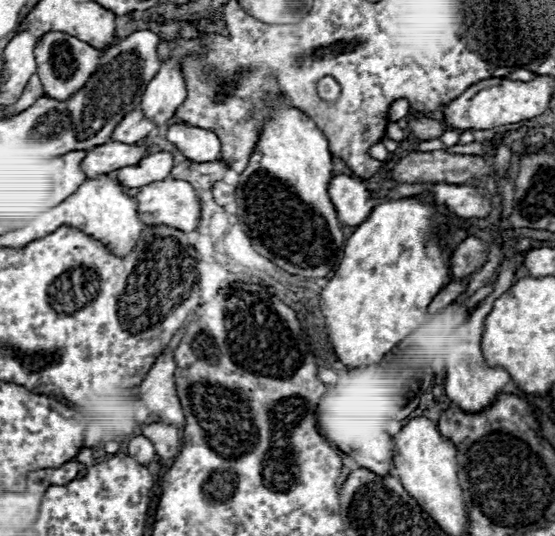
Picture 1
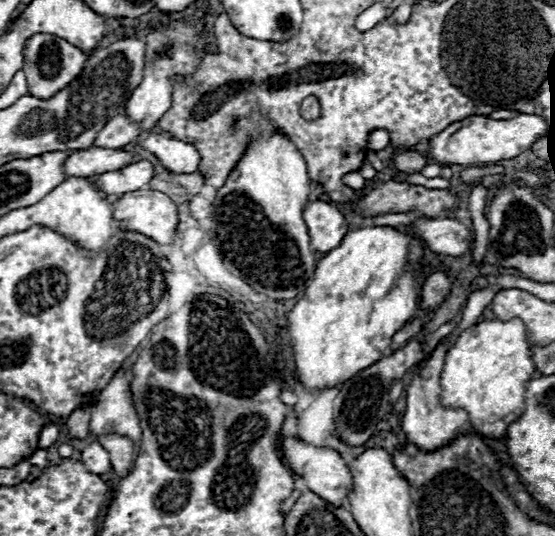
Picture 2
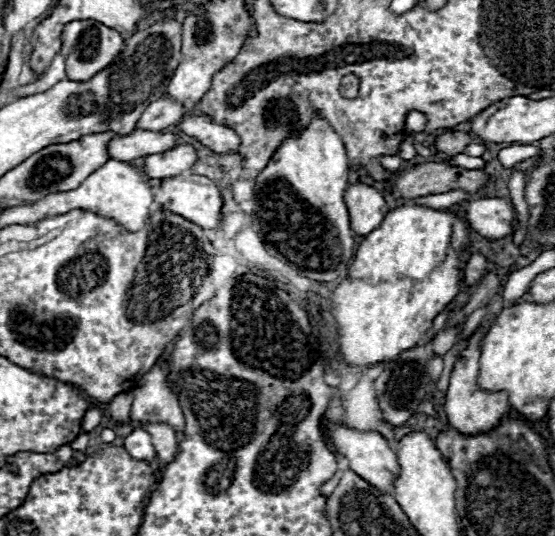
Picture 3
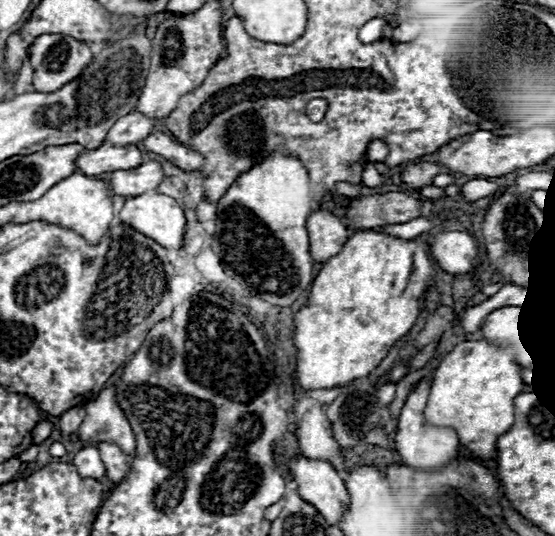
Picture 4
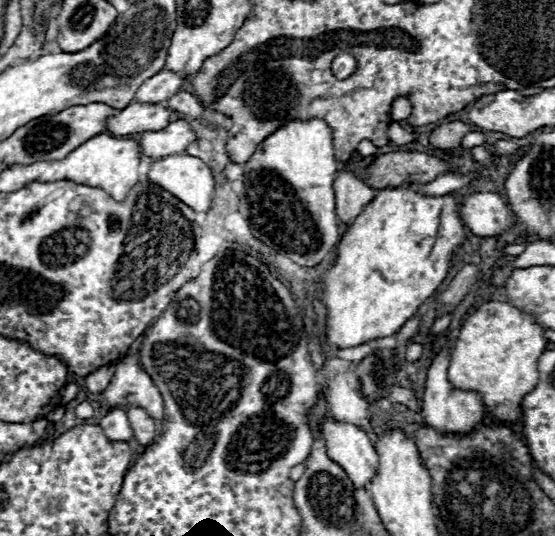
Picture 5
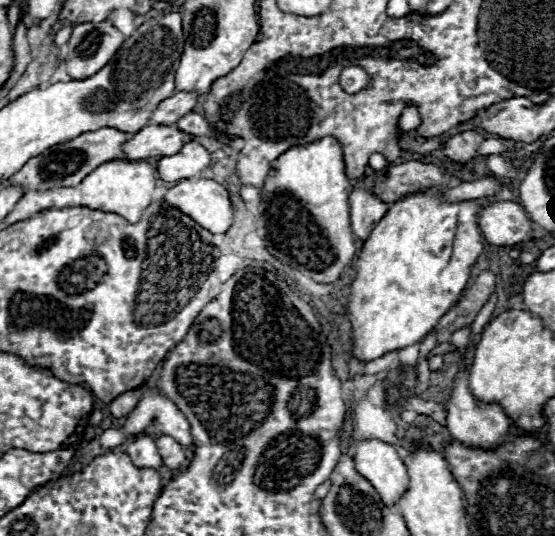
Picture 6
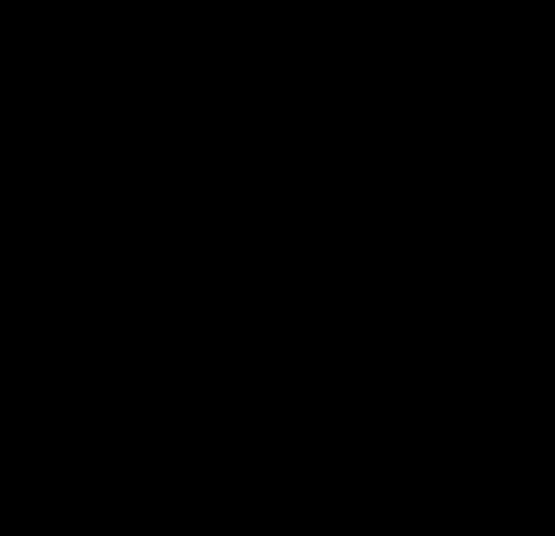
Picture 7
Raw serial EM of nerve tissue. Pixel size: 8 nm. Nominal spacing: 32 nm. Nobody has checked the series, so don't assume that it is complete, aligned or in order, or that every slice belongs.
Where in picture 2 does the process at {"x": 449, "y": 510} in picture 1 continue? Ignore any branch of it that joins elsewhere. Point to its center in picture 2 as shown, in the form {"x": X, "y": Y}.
{"x": 380, "y": 497}

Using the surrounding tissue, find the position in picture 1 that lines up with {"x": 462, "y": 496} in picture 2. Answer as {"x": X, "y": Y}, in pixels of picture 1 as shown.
{"x": 511, "y": 459}

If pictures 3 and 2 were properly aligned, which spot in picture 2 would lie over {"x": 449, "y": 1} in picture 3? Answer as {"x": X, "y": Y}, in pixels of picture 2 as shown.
{"x": 411, "y": 21}

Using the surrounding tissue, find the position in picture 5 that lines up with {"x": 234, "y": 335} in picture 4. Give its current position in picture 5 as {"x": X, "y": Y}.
{"x": 260, "y": 295}

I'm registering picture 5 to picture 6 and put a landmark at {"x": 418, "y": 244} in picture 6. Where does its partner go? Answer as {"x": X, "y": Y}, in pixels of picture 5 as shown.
{"x": 402, "y": 232}

